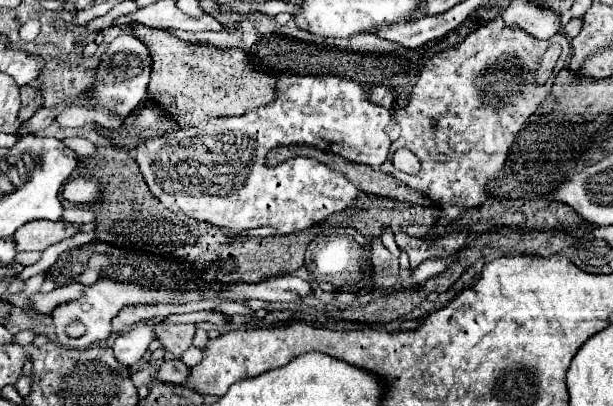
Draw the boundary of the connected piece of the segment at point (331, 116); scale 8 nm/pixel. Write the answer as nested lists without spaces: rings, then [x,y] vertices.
[[[285,75],[277,81],[275,99],[261,109],[247,111],[235,117],[213,117],[211,121],[201,121],[193,127],[179,127],[167,131],[159,139],[149,139],[141,143],[135,149],[135,159],[147,185],[151,187],[151,193],[171,211],[185,213],[193,219],[207,221],[217,227],[229,227],[235,231],[269,225],[275,227],[279,235],[287,235],[293,231],[309,229],[331,213],[351,209],[359,195],[359,189],[355,189],[355,185],[349,185],[349,181],[341,173],[335,173],[333,169],[315,159],[287,159],[277,167],[267,167],[267,153],[277,145],[307,143],[323,151],[347,157],[351,161],[367,163],[373,169],[381,169],[391,147],[391,139],[385,133],[389,119],[389,109],[371,103],[369,93],[351,79],[335,75]]]

